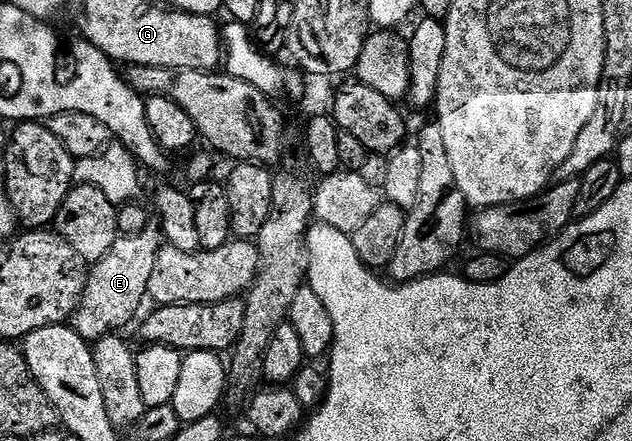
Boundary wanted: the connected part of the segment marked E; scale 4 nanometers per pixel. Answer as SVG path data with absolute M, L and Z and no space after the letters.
M152 224L145 228L145 232L139 232L132 238L121 236L113 248L109 248L107 255L90 267L83 299L73 315L73 328L87 343L93 344L98 338L122 331L122 326L136 321L135 313L147 298L149 280L153 276L153 264L157 264L160 245L160 227Z

